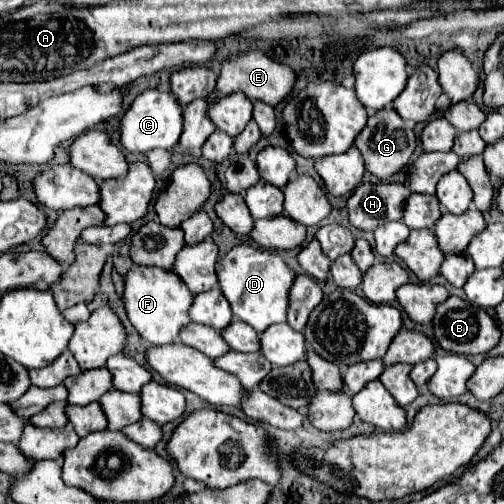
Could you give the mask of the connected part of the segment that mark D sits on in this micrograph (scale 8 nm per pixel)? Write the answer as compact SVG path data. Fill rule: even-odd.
M249 244L233 246L227 256L217 266L219 286L229 300L233 314L251 324L259 334L265 332L271 324L287 320L289 308L289 290L295 282L295 272L287 266L287 262L269 250L255 248Z

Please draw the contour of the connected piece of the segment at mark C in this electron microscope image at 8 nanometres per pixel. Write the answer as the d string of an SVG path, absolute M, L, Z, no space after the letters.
M145 90L135 98L131 108L121 118L121 142L129 152L149 152L155 148L173 150L179 144L183 132L183 108L179 100L169 92Z

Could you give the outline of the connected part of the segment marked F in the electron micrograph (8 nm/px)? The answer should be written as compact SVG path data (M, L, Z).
M133 266L125 276L125 310L131 324L137 328L143 340L151 346L171 344L179 338L179 332L191 324L189 308L193 294L185 288L183 280L173 272L161 272L161 268Z

